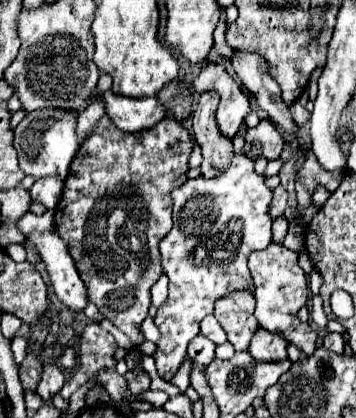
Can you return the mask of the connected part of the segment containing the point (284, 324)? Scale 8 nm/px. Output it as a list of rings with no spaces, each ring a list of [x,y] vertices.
[[[270,244],[266,250],[258,250],[256,254],[250,256],[250,274],[254,280],[254,296],[256,296],[256,320],[258,324],[284,338],[286,342],[294,344],[302,354],[310,356],[316,346],[316,330],[310,328],[310,324],[302,324],[298,320],[298,310],[306,304],[308,300],[308,278],[304,270],[298,266],[298,254],[284,248],[282,244]]]

